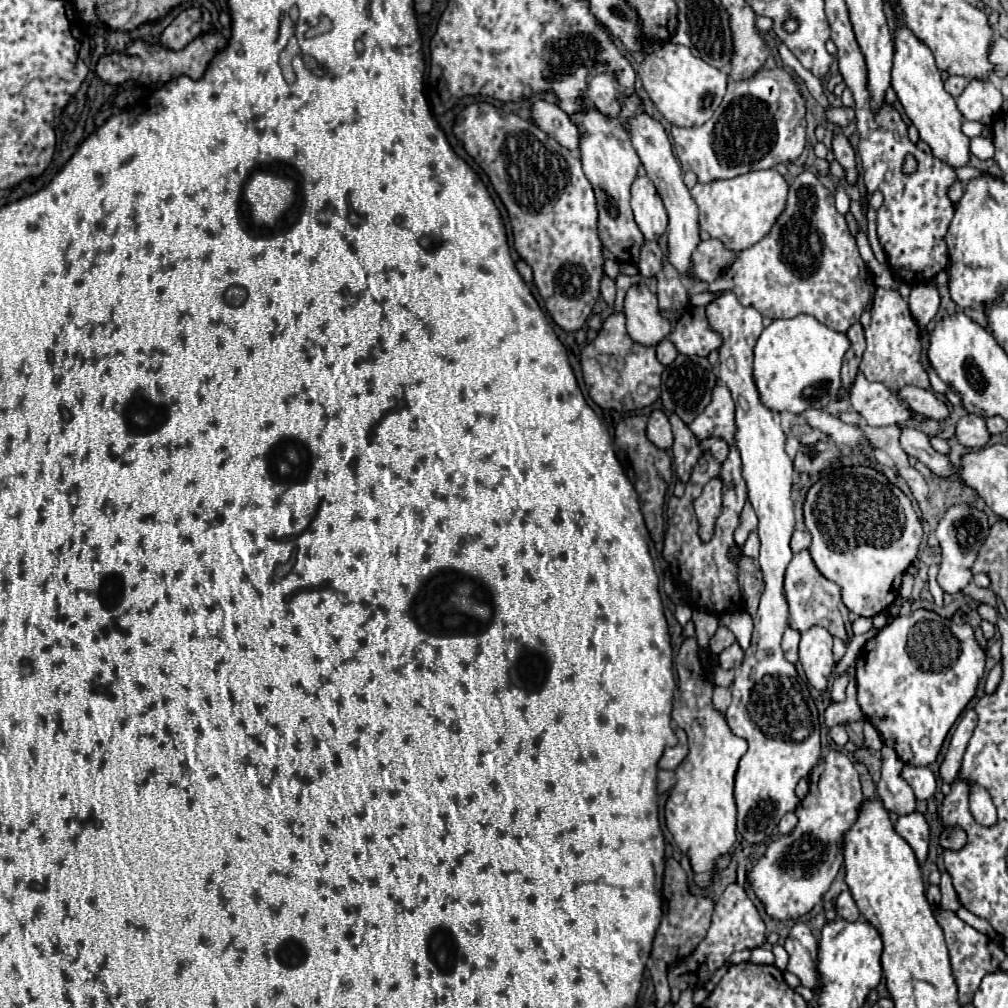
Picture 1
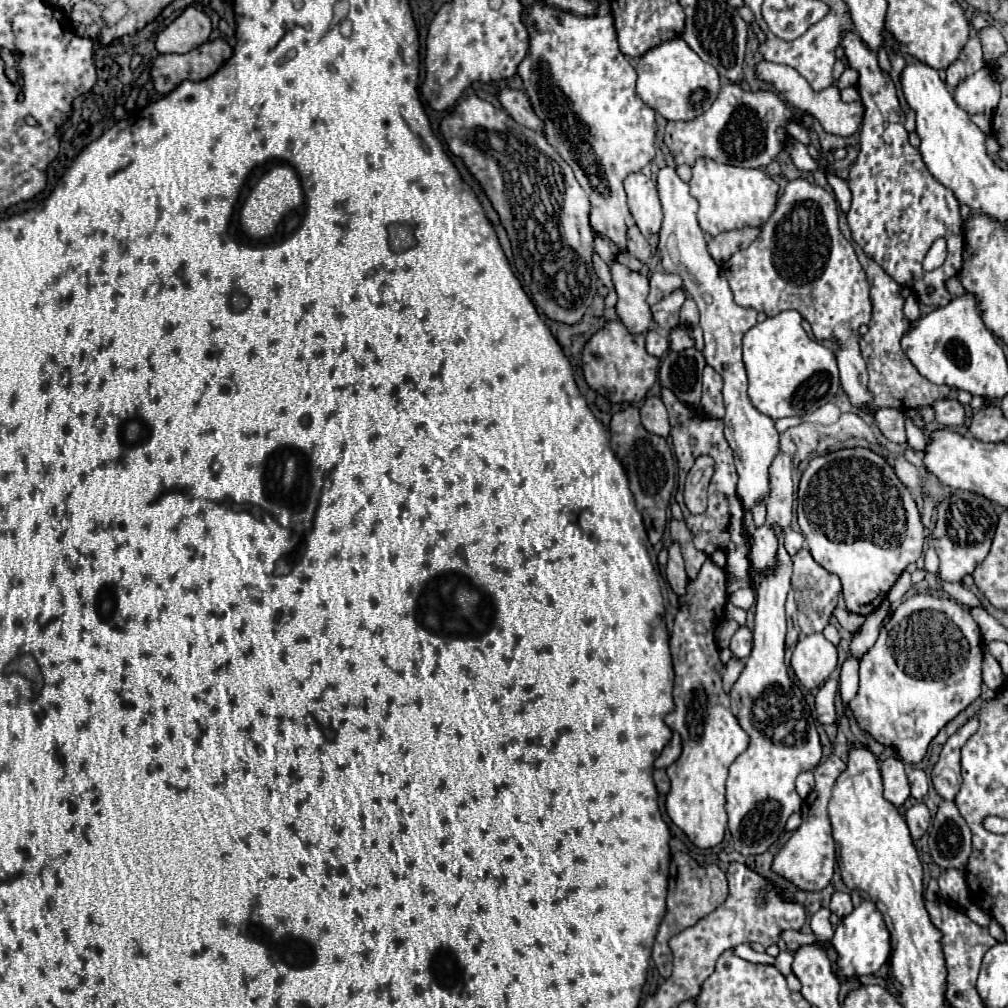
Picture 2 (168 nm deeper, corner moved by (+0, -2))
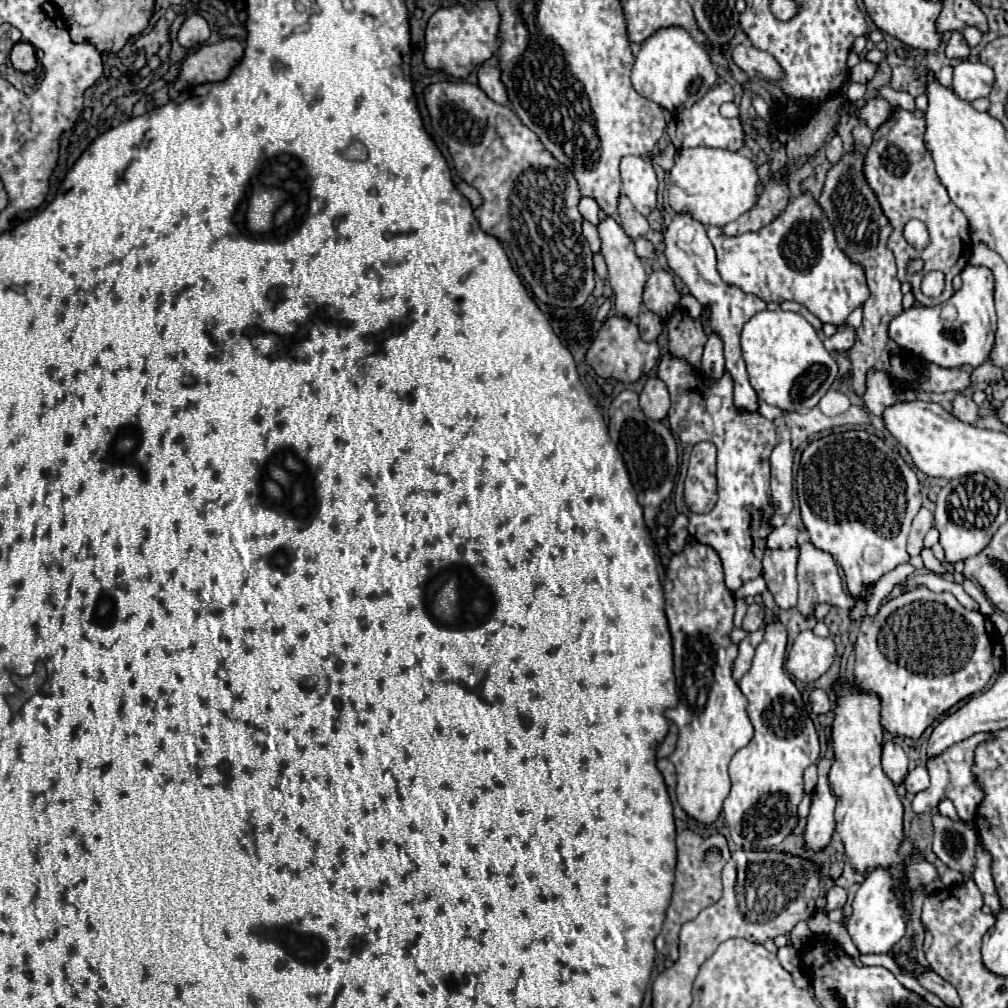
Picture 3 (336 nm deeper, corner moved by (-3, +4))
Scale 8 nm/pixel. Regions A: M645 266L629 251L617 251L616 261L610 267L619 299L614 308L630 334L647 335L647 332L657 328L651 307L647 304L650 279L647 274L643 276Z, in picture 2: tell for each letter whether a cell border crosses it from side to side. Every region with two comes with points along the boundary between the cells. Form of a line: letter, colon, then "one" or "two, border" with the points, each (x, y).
A: two, border (616, 261), (618, 260), (633, 271), (642, 272)

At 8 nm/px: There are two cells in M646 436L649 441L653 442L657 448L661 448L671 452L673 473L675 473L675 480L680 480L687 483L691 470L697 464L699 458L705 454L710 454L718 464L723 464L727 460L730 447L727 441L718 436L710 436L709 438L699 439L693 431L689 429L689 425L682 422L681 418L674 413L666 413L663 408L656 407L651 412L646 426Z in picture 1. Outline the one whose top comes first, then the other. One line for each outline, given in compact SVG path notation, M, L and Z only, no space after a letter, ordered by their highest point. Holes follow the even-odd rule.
M661 407L651 412L646 426L646 436L657 448L671 452L674 437L668 413Z
M668 413L669 423L672 427L674 442L671 449L673 473L675 480L687 483L691 470L697 464L699 458L705 454L710 454L718 464L723 464L727 460L730 447L727 441L718 436L699 439L689 425L682 422L677 414Z

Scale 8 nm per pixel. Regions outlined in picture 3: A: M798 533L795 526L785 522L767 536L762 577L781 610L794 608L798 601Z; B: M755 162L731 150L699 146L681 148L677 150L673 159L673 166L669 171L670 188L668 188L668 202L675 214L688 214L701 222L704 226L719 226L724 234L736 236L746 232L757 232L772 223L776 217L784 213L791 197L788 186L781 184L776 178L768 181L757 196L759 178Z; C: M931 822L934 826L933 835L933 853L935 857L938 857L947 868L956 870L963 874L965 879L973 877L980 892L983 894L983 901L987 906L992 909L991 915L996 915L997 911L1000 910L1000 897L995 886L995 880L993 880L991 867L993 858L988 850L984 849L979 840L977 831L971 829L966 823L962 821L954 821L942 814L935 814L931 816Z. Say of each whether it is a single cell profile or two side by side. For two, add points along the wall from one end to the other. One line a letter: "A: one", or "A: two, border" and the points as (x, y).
A: two, border (797, 546), (782, 548), (767, 549)
B: two, border (757, 196), (754, 205), (722, 227)
C: two, border (978, 838), (974, 848), (975, 866), (972, 873), (973, 876)

